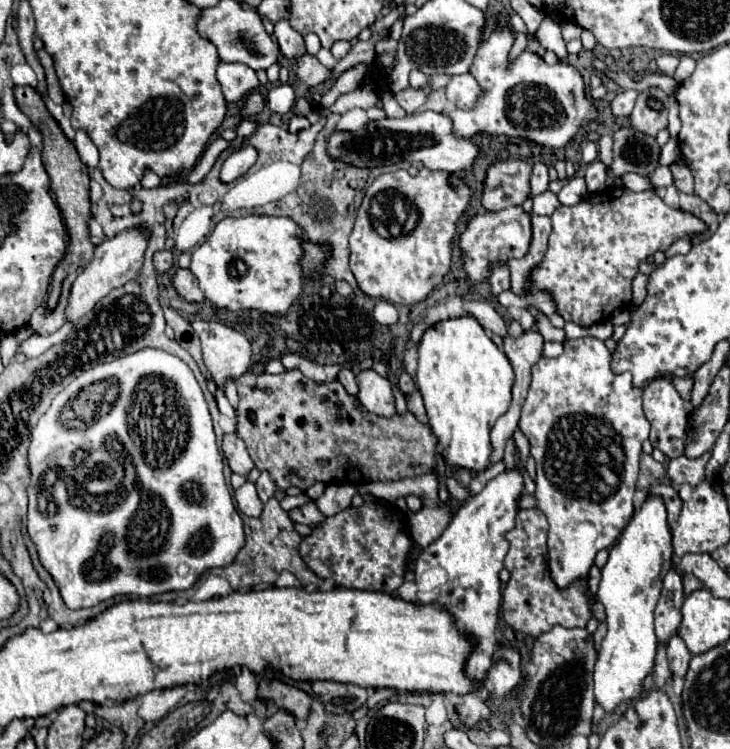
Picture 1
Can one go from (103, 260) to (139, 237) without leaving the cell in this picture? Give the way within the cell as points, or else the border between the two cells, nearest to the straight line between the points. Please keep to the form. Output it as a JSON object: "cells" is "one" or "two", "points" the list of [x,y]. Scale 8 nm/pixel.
{"cells":"one","points":[[120,243]]}

